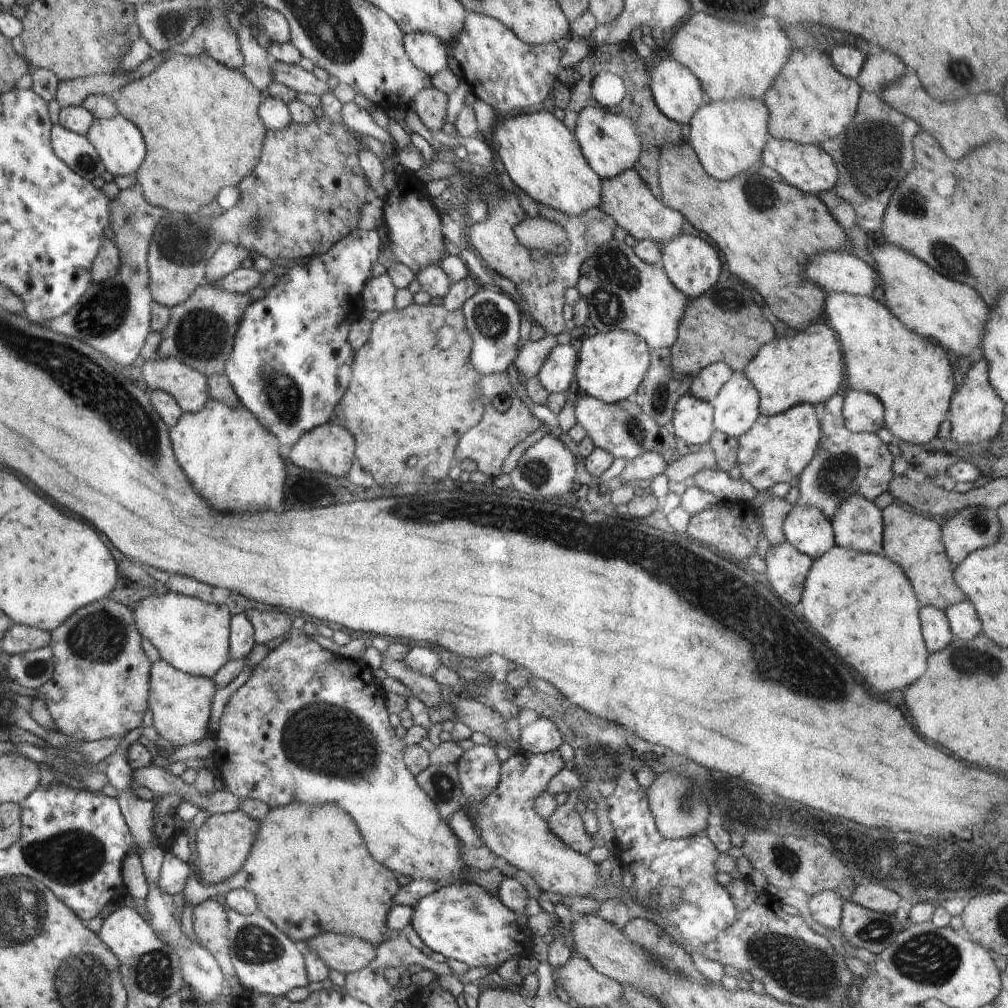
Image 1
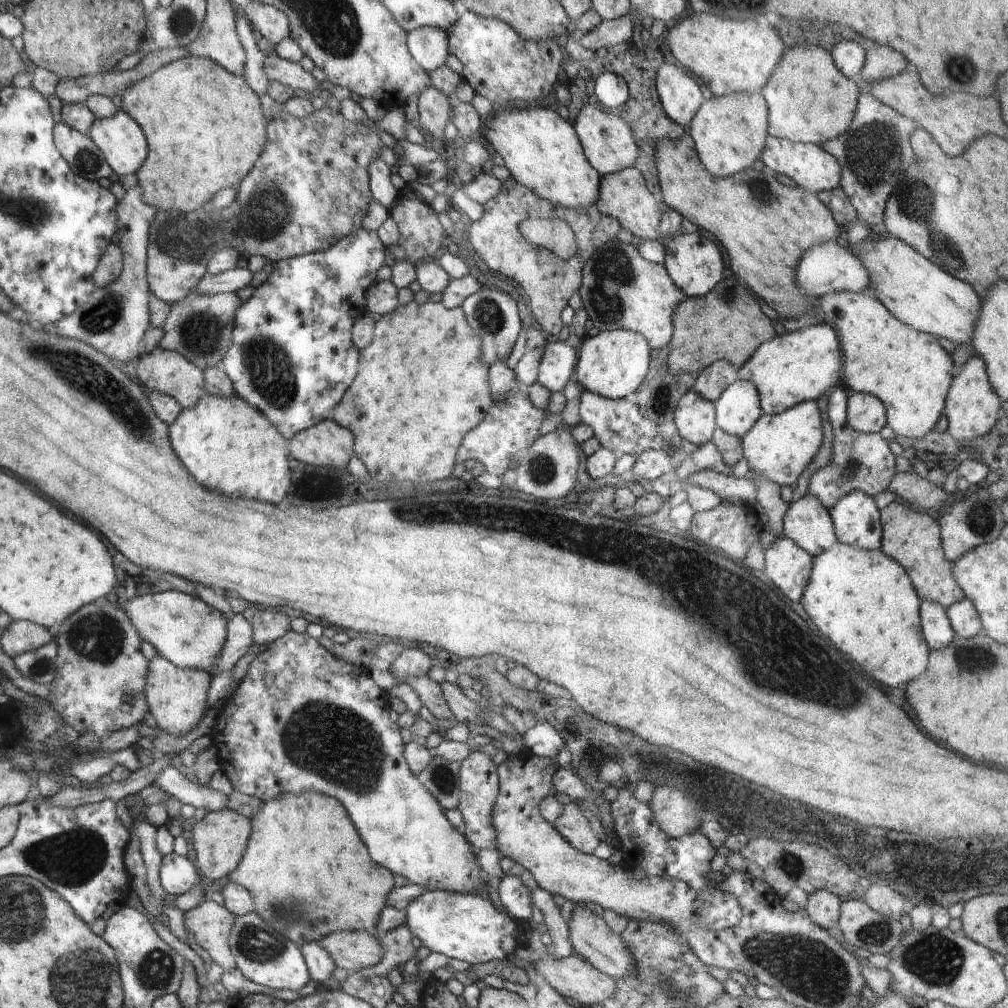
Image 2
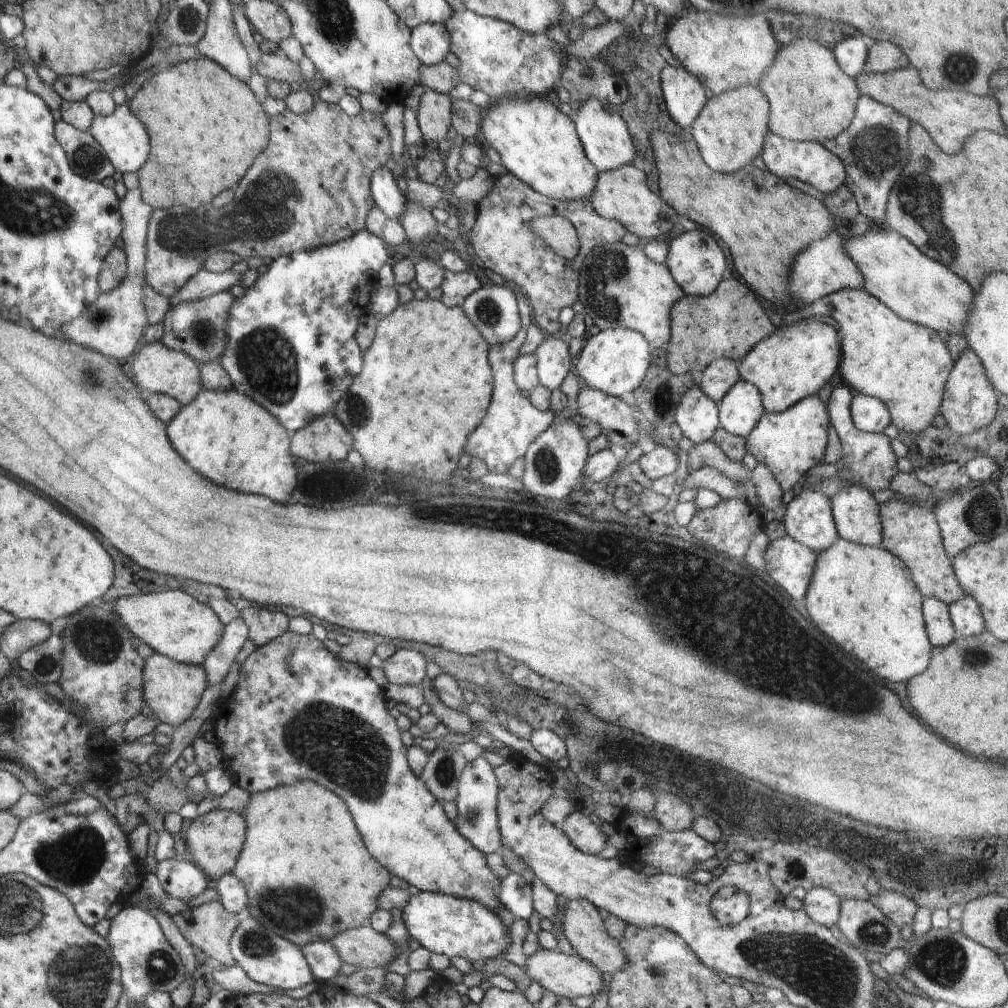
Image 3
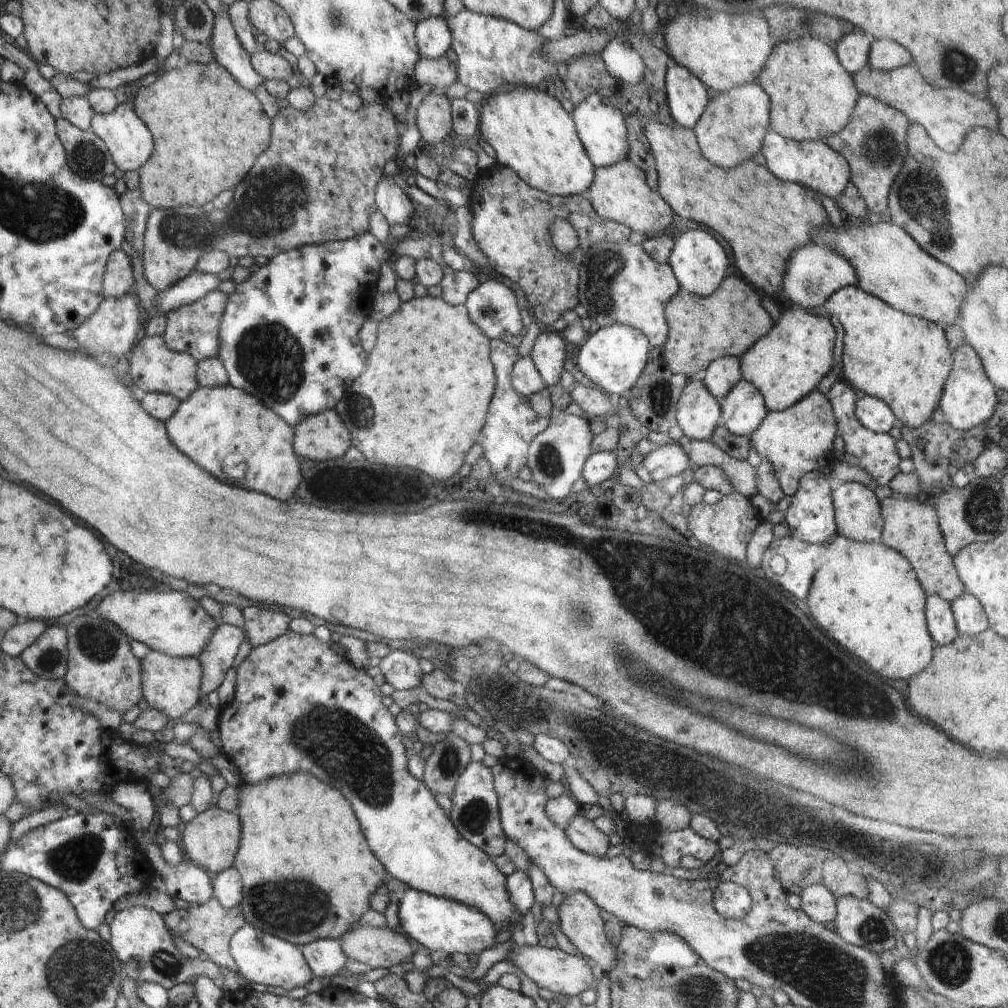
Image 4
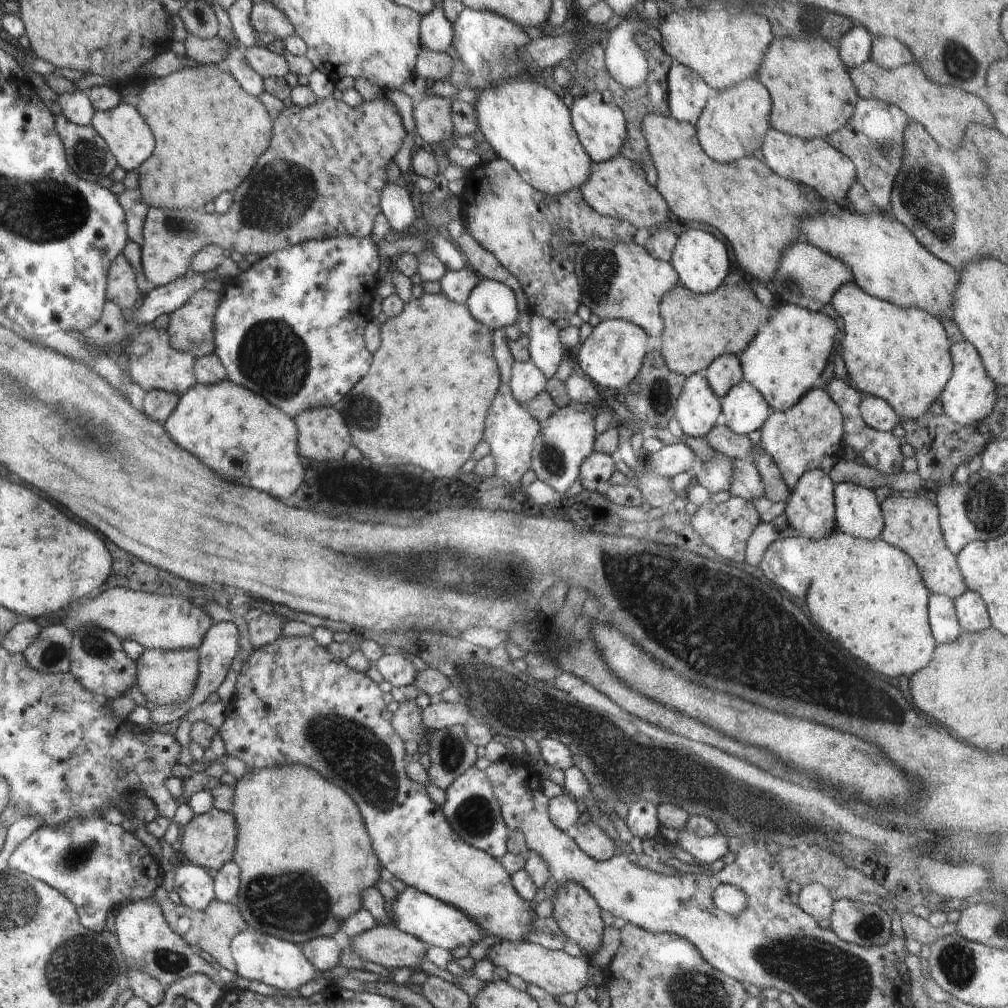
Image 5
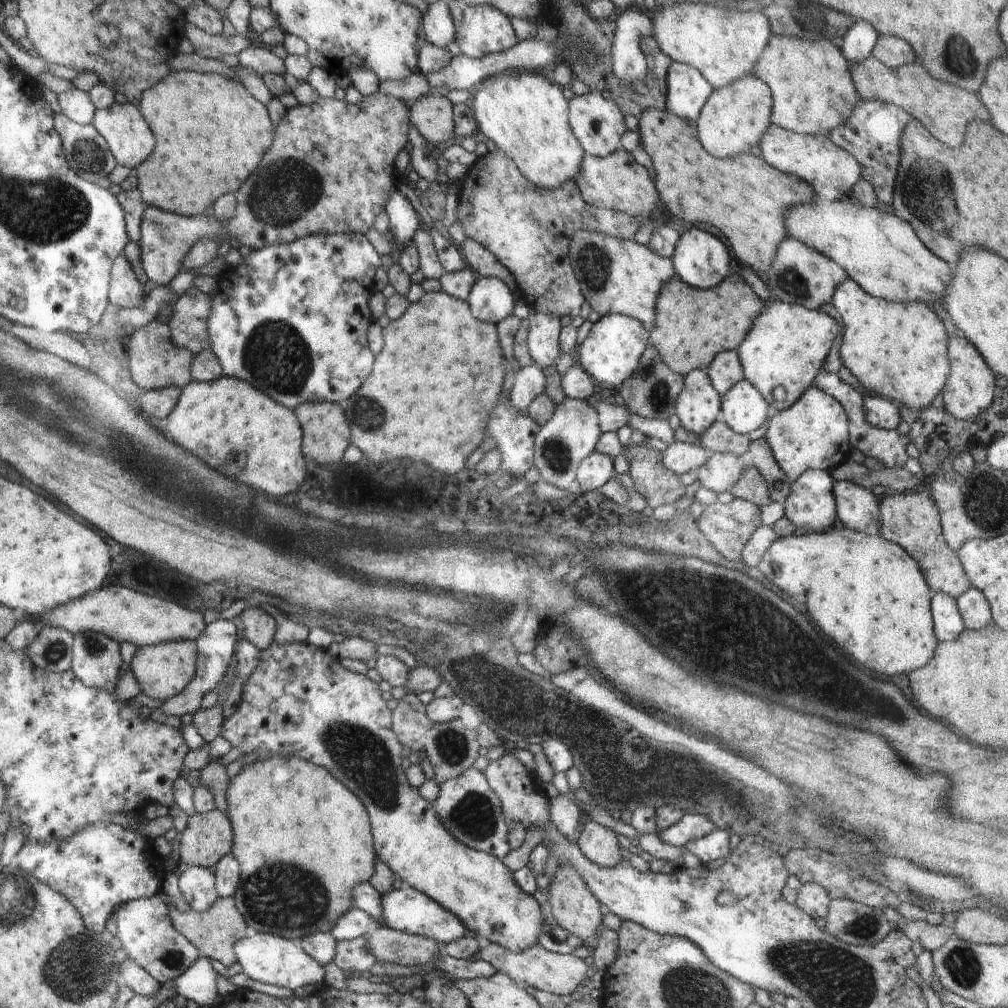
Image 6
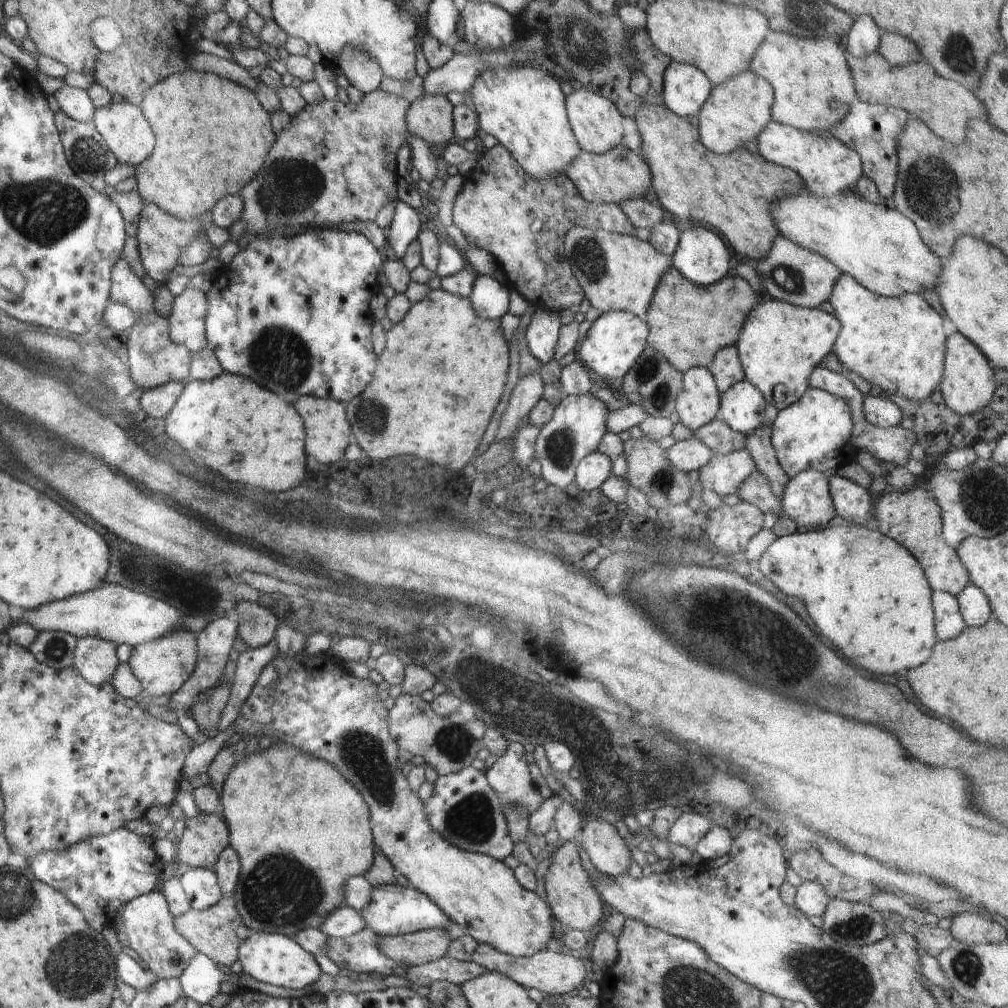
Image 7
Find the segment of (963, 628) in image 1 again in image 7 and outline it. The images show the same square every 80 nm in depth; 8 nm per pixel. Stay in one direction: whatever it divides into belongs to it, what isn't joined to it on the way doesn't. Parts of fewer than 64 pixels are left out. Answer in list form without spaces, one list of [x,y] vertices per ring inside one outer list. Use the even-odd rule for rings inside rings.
[[[968,583],[956,597],[966,626],[984,626],[992,618],[989,598],[974,583]]]

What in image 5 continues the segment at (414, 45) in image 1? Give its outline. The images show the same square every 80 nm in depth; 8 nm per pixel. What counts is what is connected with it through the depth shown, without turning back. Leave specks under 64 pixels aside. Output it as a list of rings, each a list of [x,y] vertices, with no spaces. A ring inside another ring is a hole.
[[[436,5],[421,18],[419,39],[422,47],[434,52],[446,51],[453,42],[453,34],[453,24],[446,19],[442,5]]]

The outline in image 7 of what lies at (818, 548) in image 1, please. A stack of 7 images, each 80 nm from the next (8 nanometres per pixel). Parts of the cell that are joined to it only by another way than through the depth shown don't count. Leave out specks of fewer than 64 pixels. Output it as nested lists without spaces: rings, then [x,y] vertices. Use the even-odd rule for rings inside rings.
[[[814,469],[796,474],[785,488],[783,512],[797,526],[820,528],[837,519],[829,491],[829,477]]]

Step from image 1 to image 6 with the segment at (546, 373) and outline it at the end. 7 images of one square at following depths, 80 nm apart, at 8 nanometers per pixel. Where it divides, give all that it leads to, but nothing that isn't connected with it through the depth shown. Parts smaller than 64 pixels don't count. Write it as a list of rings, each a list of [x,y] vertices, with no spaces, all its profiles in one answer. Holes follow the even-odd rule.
[[[534,309],[530,310],[527,318],[529,322],[527,345],[533,361],[540,368],[556,364],[561,353],[560,319],[555,314],[541,313]]]

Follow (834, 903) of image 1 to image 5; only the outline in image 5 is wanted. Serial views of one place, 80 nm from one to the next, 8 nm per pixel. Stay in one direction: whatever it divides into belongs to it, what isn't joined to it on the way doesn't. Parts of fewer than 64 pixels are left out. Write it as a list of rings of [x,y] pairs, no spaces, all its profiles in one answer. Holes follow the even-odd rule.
[[[810,883],[799,890],[798,906],[804,910],[808,916],[815,918],[818,922],[825,918],[830,918],[833,911],[833,898],[828,889],[820,883]]]

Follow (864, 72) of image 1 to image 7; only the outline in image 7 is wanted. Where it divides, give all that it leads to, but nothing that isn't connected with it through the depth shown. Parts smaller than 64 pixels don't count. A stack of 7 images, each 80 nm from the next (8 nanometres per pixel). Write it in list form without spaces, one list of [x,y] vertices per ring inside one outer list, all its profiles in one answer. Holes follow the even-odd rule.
[[[884,32],[877,51],[892,66],[904,66],[922,60],[916,44],[904,36],[900,36],[900,34]]]

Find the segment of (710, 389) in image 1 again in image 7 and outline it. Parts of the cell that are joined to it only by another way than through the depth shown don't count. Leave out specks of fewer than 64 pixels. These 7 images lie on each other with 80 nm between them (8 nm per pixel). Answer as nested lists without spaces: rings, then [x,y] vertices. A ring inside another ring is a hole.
[[[736,345],[722,348],[718,354],[715,354],[713,363],[708,369],[714,375],[717,389],[721,393],[745,379]]]

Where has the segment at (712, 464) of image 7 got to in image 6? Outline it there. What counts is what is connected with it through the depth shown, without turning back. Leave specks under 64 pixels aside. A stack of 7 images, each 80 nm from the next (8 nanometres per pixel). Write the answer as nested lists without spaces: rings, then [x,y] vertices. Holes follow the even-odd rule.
[[[710,453],[707,461],[696,469],[701,486],[718,494],[731,492],[736,481],[748,468],[741,455]]]

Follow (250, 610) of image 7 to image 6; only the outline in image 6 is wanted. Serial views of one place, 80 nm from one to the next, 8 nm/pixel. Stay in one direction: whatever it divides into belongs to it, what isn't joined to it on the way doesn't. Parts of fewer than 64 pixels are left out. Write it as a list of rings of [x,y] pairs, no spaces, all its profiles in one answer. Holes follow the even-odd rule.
[[[248,606],[240,614],[244,625],[243,636],[256,648],[265,651],[274,642],[276,621],[261,607]]]

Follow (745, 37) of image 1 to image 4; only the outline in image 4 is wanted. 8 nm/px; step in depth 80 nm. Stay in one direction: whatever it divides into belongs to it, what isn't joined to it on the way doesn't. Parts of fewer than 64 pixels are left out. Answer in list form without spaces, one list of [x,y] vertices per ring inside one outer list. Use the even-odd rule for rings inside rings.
[[[682,9],[678,14],[663,23],[660,31],[664,35],[666,51],[671,62],[685,66],[705,84],[706,88],[712,87],[718,93],[729,91],[734,86],[754,82],[762,72],[768,54],[772,52],[772,36],[768,34],[768,24],[764,18],[756,18],[752,14],[722,14],[712,10],[700,12],[686,12]]]

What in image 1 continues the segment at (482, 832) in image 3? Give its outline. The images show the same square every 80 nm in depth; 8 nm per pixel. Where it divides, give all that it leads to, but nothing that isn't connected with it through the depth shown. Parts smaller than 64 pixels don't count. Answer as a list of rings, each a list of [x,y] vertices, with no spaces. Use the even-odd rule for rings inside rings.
[[[475,744],[473,748],[465,751],[456,766],[464,806],[466,801],[480,803],[498,786],[503,763],[492,746]]]

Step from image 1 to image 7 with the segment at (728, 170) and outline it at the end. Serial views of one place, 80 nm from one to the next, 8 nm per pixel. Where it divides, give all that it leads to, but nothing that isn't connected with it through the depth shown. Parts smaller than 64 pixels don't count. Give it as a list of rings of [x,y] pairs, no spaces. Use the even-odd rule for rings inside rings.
[[[750,70],[736,74],[736,78],[732,76],[730,80],[713,86],[702,105],[700,116],[696,116],[700,120],[700,140],[708,150],[716,154],[726,154],[734,148],[740,148],[746,142],[754,140],[758,132],[772,120],[770,108],[772,108],[772,86]]]

